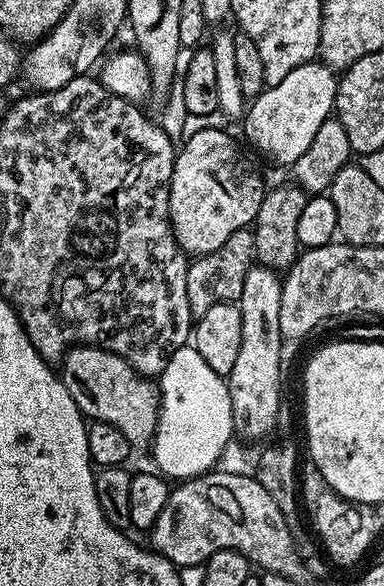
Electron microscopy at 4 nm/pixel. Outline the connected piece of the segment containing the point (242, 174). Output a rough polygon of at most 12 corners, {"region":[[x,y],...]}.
{"region":[[223,129],[175,154],[171,230],[204,257],[261,211],[265,184]]}

